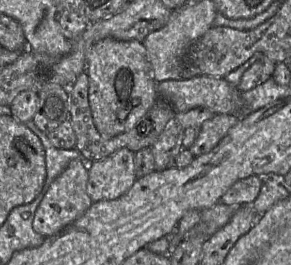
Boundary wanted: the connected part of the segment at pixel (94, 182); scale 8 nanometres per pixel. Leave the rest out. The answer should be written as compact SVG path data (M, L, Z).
M121 148L103 159L88 162L86 192L92 202L117 199L132 187L137 179L135 153Z

